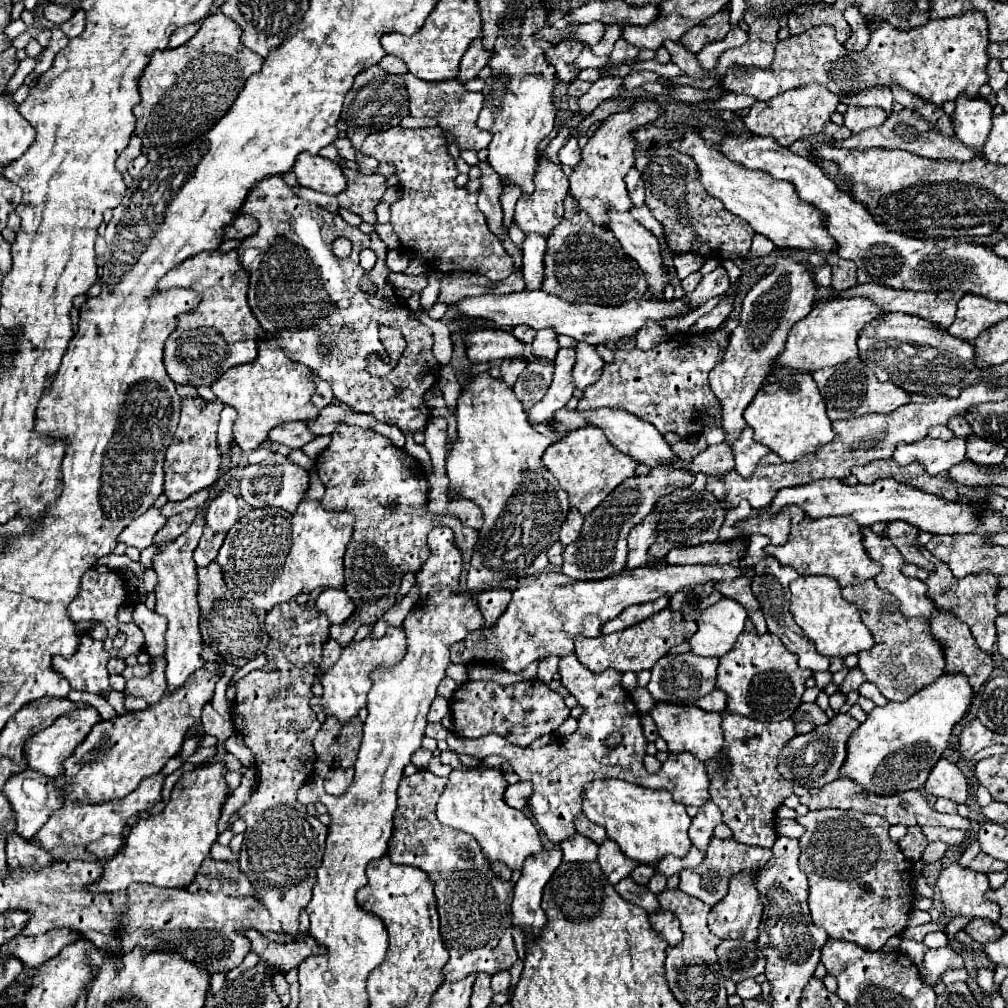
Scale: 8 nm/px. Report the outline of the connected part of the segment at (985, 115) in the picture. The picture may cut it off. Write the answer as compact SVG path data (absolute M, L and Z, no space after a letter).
M957 98L957 108L951 116L955 126L955 138L975 152L977 158L985 158L983 146L991 130L991 104L981 98Z

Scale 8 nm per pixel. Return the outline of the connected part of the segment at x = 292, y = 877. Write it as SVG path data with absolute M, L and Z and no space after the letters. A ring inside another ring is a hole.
M285 602L275 606L265 616L265 628L269 634L269 644L265 648L267 664L261 670L253 670L241 680L235 682L237 698L233 702L233 724L235 730L243 736L245 746L255 754L255 768L259 774L259 784L251 794L249 802L239 808L239 814L245 818L247 830L245 840L241 846L239 868L249 878L257 900L269 910L273 918L277 918L283 926L285 934L279 934L285 942L293 940L299 930L299 912L309 904L311 890L317 882L317 870L323 860L325 852L325 836L327 826L323 826L315 816L307 814L305 806L297 802L295 792L299 786L315 770L315 752L313 752L313 738L321 724L315 718L315 712L309 708L309 700L313 696L311 684L315 670L321 664L321 648L329 638L329 622L323 618L313 604L299 606L297 602Z

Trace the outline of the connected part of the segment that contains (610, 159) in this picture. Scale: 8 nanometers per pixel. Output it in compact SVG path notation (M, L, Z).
M637 100L631 110L619 112L603 120L603 124L593 132L587 146L583 148L581 162L573 168L569 176L569 194L575 198L579 210L583 210L589 220L597 226L609 226L609 214L615 212L629 212L633 202L629 198L627 186L623 182L625 174L633 168L633 138L631 130L655 120L661 114L659 104L655 100Z

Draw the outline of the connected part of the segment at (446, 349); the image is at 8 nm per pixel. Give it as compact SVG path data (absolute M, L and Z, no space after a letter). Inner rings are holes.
M411 312L413 318L421 320L423 324L427 324L433 332L433 356L437 358L439 364L449 364L451 360L451 350L453 350L453 344L451 344L451 332L447 328L447 324L443 320L431 320L427 316L427 312Z

